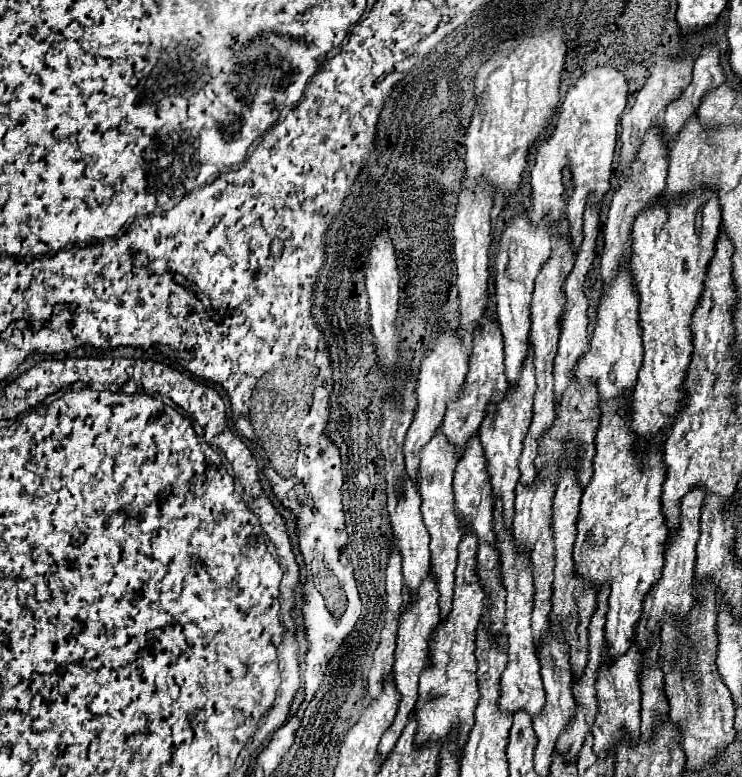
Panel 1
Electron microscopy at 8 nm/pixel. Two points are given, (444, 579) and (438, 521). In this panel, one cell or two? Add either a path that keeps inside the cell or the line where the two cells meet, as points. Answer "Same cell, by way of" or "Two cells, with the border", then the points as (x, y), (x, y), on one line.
Same cell, by way of (438, 569)

